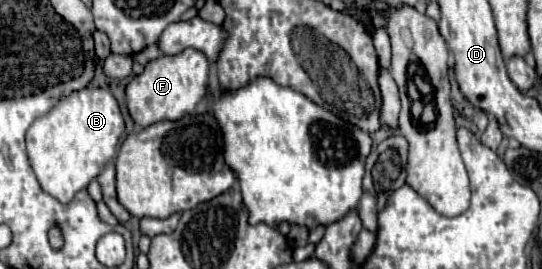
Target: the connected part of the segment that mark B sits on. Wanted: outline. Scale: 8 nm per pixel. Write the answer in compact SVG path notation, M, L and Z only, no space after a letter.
M87 86L63 98L27 130L27 154L41 188L59 202L69 204L117 156L117 144L123 132L125 120L119 102L107 88Z

